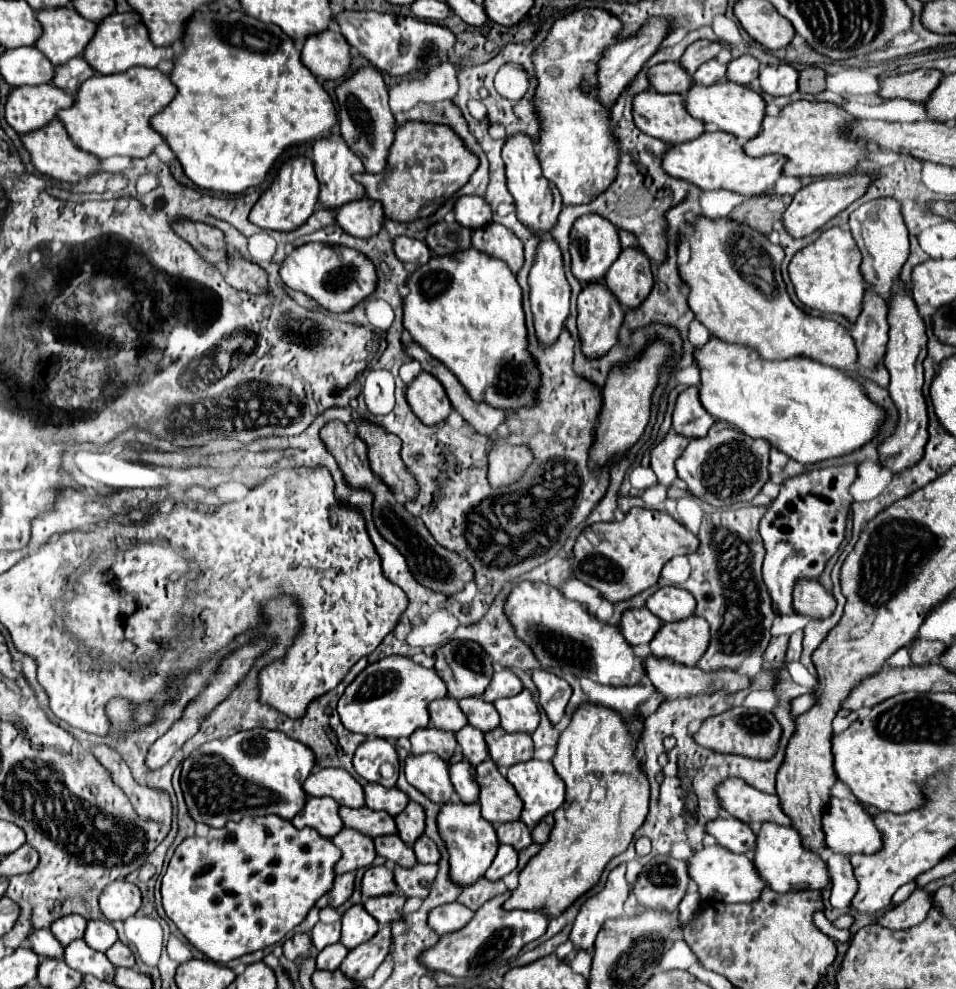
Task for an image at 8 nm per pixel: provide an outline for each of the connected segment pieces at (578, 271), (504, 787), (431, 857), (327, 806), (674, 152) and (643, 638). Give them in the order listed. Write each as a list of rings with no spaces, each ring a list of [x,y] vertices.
[[[580,216],[570,232],[570,254],[572,254],[572,272],[580,282],[594,282],[602,280],[612,266],[612,262],[618,258],[622,246],[618,240],[618,228],[602,218],[602,216]]]
[[[484,760],[476,766],[476,780],[480,784],[480,808],[482,816],[492,824],[512,822],[520,818],[522,802],[514,786],[498,772],[492,760]]]
[[[420,836],[416,842],[414,842],[414,852],[416,852],[416,858],[418,862],[422,864],[436,864],[438,858],[440,858],[440,852],[436,848],[436,844],[428,838],[428,836]]]
[[[308,798],[302,812],[294,816],[290,822],[296,828],[314,828],[320,836],[332,838],[342,830],[342,820],[338,816],[340,804],[334,798]]]
[[[710,130],[692,142],[672,146],[664,154],[662,164],[670,176],[692,182],[700,190],[726,188],[726,190],[734,190],[742,196],[760,196],[766,190],[770,190],[776,184],[776,180],[782,176],[786,156],[778,156],[778,154],[768,154],[768,156],[760,156],[760,158],[746,156],[746,152],[742,152],[742,146],[738,144],[736,136],[730,136],[722,130]]]
[[[634,608],[622,614],[620,632],[628,644],[638,646],[638,644],[648,644],[660,626],[662,622],[648,608]]]

